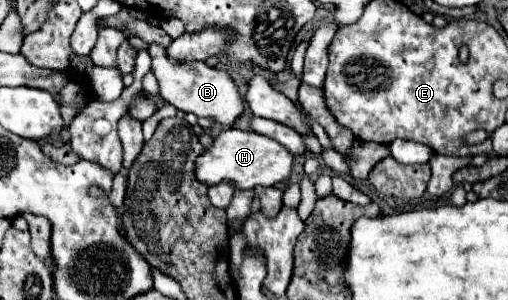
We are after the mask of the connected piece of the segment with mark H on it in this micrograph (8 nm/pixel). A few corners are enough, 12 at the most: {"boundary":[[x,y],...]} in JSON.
{"boundary":[[224,129],[196,159],[208,187],[274,187],[294,157],[274,139]]}

